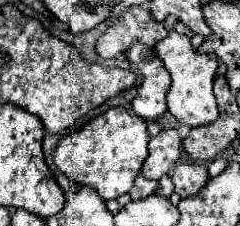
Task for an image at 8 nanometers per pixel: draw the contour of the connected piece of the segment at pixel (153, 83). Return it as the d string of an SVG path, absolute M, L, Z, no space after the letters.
M136 43L136 47L128 47L124 55L130 65L134 65L142 75L142 83L138 85L132 99L132 109L138 117L146 121L156 121L166 111L166 93L170 87L168 71L164 71L154 47L144 47Z

